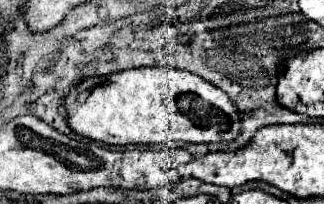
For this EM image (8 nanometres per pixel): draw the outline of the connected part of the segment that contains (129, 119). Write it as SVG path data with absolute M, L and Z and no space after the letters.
M131 68L111 74L111 78L107 80L105 78L95 80L93 84L95 86L91 88L85 88L85 82L73 86L69 96L65 98L65 108L71 130L95 142L125 146L125 144L167 144L183 140L191 144L207 144L207 142L233 142L241 134L241 114L233 104L233 100L223 90L191 72L171 68Z

